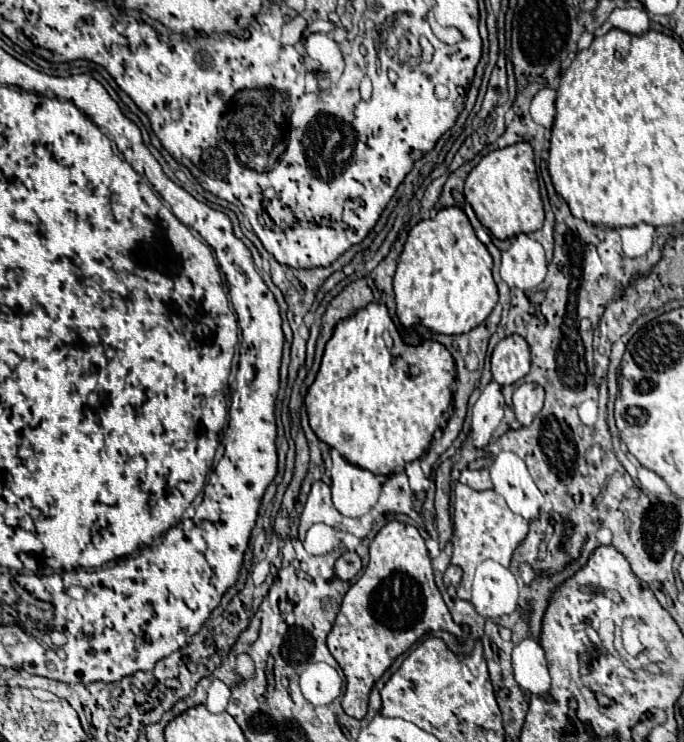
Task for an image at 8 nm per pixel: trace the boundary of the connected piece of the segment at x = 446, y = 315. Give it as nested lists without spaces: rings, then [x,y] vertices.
[[[444,207],[436,213],[434,219],[424,219],[410,229],[398,259],[398,269],[394,275],[394,293],[398,305],[396,313],[404,327],[420,323],[436,333],[456,335],[468,333],[490,315],[490,311],[498,303],[498,289],[492,279],[492,257],[482,245],[482,241],[476,237],[466,213],[460,207]]]

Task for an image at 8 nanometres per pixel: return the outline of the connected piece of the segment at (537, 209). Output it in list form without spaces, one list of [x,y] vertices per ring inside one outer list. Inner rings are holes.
[[[522,141],[484,155],[466,177],[464,197],[472,205],[478,221],[498,239],[538,231],[544,221],[544,207],[538,189],[532,147]]]

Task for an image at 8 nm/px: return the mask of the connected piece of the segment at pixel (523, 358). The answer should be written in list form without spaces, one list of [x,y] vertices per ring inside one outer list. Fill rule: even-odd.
[[[520,335],[502,339],[492,353],[492,377],[500,385],[512,385],[530,371],[530,347]]]

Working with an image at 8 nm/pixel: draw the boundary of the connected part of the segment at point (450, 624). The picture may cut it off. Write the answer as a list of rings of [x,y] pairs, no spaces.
[[[388,521],[370,543],[370,563],[344,595],[334,627],[328,633],[328,649],[346,677],[346,693],[342,699],[346,715],[364,719],[370,691],[384,671],[424,635],[436,631],[452,633],[458,643],[466,643],[470,633],[466,625],[458,625],[452,619],[442,601],[434,585],[428,549],[416,527]]]

